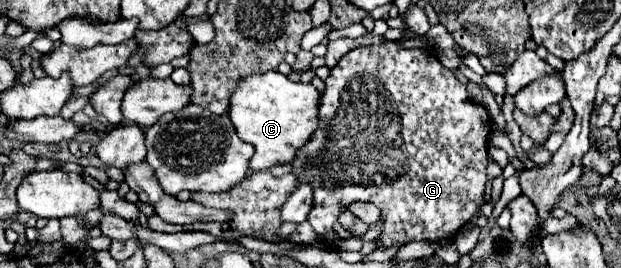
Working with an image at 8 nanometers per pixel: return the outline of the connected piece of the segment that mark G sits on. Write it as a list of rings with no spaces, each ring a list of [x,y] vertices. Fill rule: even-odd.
[[[396,41],[358,47],[336,63],[324,83],[320,127],[298,151],[292,167],[300,183],[314,185],[314,209],[308,215],[308,223],[322,233],[328,243],[338,239],[332,231],[332,223],[352,201],[368,201],[382,211],[384,233],[378,239],[382,249],[408,241],[442,241],[472,221],[482,203],[488,179],[486,143],[492,133],[492,119],[480,103],[468,97],[466,85],[460,83],[434,53],[406,49]],[[322,121],[328,139],[322,139]],[[332,129],[338,139],[330,139]]]

